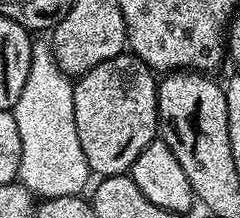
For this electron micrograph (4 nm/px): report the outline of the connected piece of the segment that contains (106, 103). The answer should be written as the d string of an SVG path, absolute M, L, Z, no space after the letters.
M131 52L102 60L75 79L74 124L93 175L128 174L134 160L158 134L157 75Z

